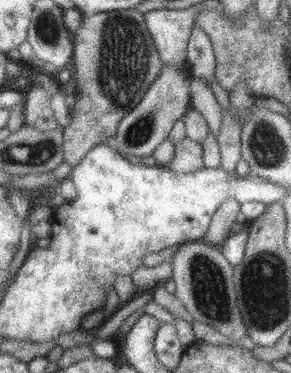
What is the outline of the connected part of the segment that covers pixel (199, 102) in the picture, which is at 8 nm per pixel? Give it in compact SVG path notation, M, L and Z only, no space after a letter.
M192 76L191 96L192 106L204 115L209 129L217 137L222 126L223 109L216 101L215 90L206 79Z

